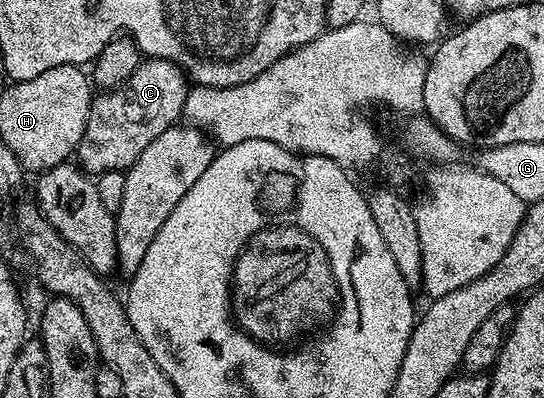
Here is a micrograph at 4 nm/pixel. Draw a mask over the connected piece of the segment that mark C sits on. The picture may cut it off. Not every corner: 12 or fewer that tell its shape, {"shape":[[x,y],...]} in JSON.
{"shape":[[141,63],[93,100],[78,150],[89,175],[128,170],[181,120],[189,78]]}

